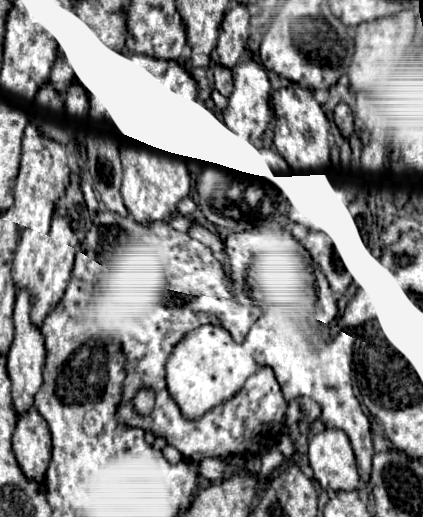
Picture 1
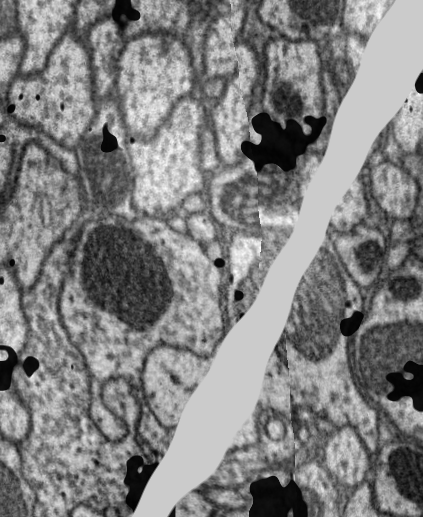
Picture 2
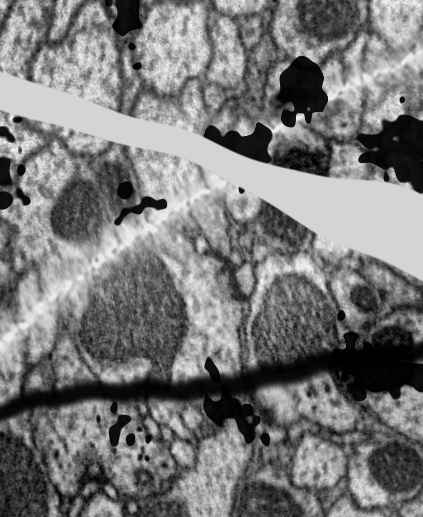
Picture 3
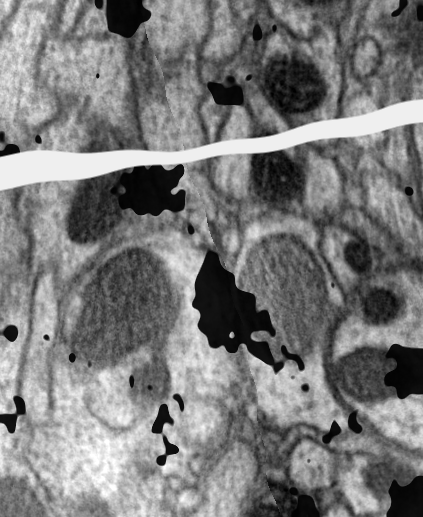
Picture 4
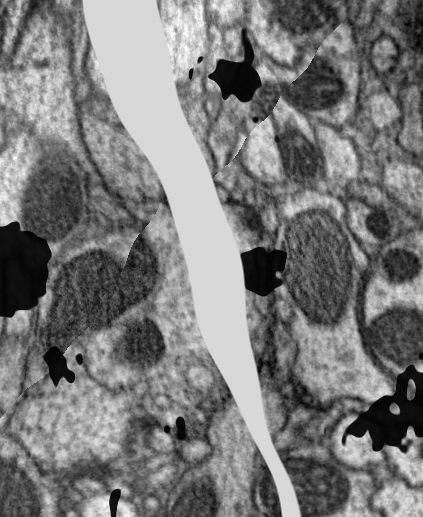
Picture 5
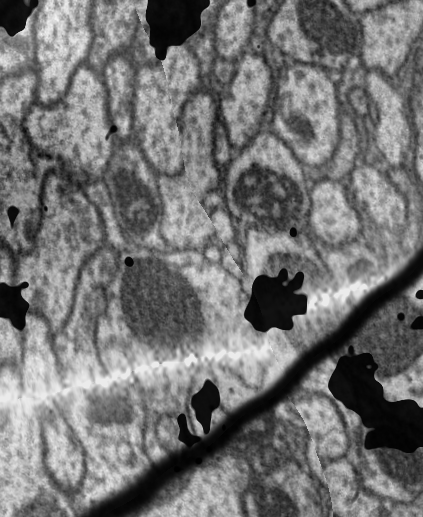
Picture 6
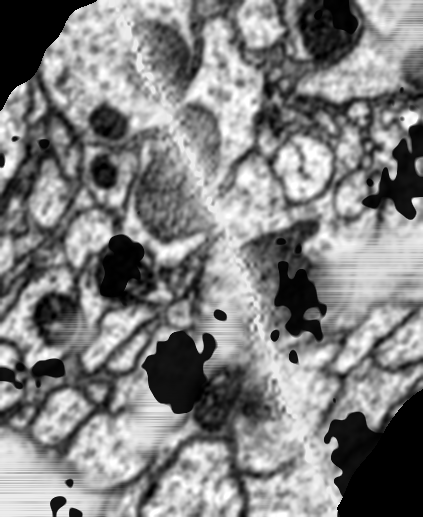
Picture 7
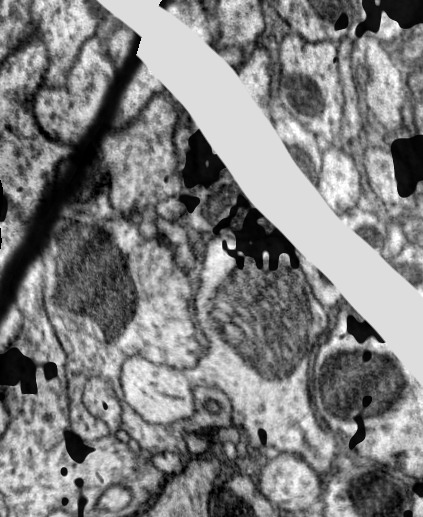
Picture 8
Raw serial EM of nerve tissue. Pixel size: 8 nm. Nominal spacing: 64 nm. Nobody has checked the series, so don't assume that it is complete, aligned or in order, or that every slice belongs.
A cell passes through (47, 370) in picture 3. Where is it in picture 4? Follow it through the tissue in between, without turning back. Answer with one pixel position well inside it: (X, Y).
(36, 383)

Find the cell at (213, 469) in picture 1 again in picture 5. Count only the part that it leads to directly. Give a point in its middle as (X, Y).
(193, 449)

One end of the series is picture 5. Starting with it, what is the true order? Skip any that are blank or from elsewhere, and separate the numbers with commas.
5, 4, 3, 7, 8, 2, 6, 1

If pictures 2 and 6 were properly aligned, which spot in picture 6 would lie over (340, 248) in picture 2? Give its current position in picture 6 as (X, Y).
(329, 261)

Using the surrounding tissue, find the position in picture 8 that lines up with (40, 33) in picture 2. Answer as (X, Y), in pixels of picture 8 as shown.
(58, 52)

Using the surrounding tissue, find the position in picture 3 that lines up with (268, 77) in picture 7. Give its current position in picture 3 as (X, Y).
(276, 425)

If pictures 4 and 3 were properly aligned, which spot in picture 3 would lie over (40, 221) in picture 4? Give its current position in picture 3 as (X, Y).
(22, 211)

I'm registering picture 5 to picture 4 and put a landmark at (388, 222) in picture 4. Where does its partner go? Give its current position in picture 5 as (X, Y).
(404, 195)

